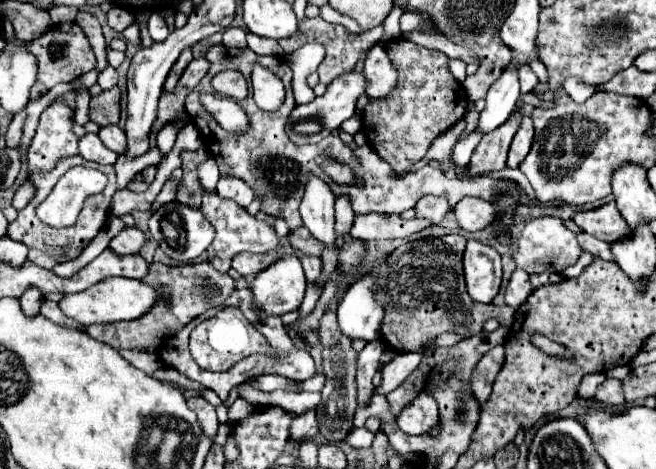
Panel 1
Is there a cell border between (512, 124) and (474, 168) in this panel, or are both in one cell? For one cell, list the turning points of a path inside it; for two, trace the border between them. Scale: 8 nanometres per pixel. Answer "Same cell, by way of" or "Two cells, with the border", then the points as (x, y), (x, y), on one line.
Same cell, by way of (499, 134), (492, 151)

